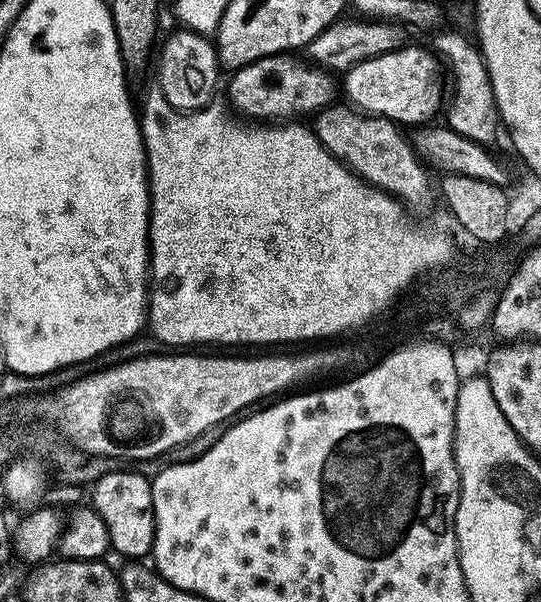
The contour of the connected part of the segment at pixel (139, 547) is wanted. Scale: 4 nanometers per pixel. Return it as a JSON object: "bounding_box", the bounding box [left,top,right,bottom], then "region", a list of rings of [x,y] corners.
{"bounding_box":[90,469,155,561],"region":[[[120,469],[117,472],[105,473],[90,488],[90,506],[105,521],[109,529],[111,551],[124,555],[127,561],[143,561],[151,554],[155,540],[155,514],[153,513],[153,493],[151,479],[134,469]]]}

